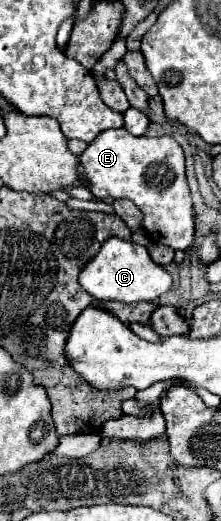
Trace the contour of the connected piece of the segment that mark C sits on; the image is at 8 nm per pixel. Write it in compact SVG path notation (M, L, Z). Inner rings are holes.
M109 238L101 246L99 254L81 270L79 282L95 300L103 300L103 302L105 300L119 300L119 302L145 300L145 302L153 302L171 288L173 278L163 266L159 266L151 260L145 246L139 246L135 242Z

